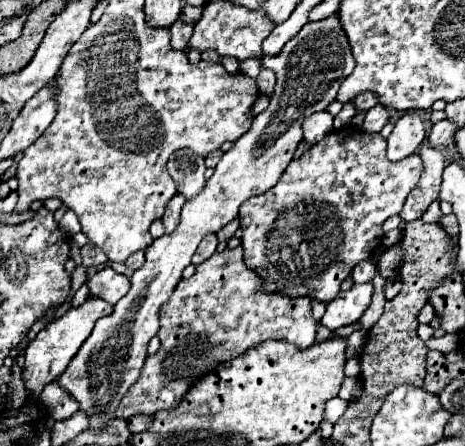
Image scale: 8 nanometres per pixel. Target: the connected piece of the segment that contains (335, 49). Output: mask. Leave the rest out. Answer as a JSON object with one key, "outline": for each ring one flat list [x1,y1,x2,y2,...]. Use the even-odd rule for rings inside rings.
{"outline":[[334,16,320,20,320,22,308,22,284,48,278,56,264,56,262,58,262,66,270,68,276,72,278,82,276,82,276,90,270,98,270,106,264,110,264,114,258,114,252,122,252,128,240,136,234,146,222,156,222,160,218,162,218,166,214,168,212,178,206,180,204,190,196,196,186,200,184,208,182,208,182,220,176,226,174,232,164,234,162,238,156,238,152,242,152,246,148,246,146,250,146,262,140,270,136,270,130,278,132,288,128,292,128,296,124,296,114,312,110,316,104,316,96,322,92,334,88,336,88,340,84,342,84,346,78,350,76,358,68,364,68,370,58,378,58,384,64,392,68,392,78,404,80,410,88,412,90,416,90,430,102,430,106,422,110,422,110,418,114,416,122,396,128,392,128,388,136,382,136,378,140,376,140,370,144,366,146,360,146,346,150,342,152,336,156,336,158,332,158,310,160,306,170,298,170,294,174,292,176,284,182,278,182,270,190,264,198,244,202,242,202,238,210,232,218,232,220,228,224,228,228,222,232,222,238,216,238,208,242,206,242,202,246,202,252,196,258,196,266,190,270,190,272,186,278,184,280,176,284,174,286,166,292,162,294,152,302,140,302,122,304,118,308,118,308,114,316,112,316,110,326,110,328,104,336,98,338,88,342,84,342,80,352,74,356,60,352,56,352,50,348,46,346,34,340,26,340,20]]}

